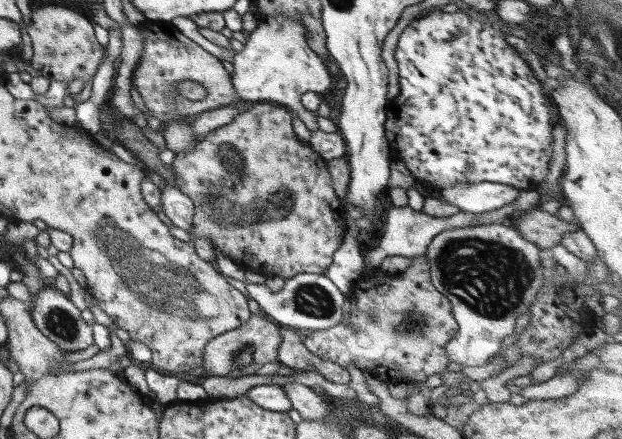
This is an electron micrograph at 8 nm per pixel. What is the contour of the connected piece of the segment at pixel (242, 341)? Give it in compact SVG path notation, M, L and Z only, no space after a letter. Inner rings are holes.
M252 314L239 327L225 333L218 333L204 347L205 355L202 367L211 376L238 378L243 375L253 375L266 363L278 362L278 345L282 342L278 323L266 315Z

